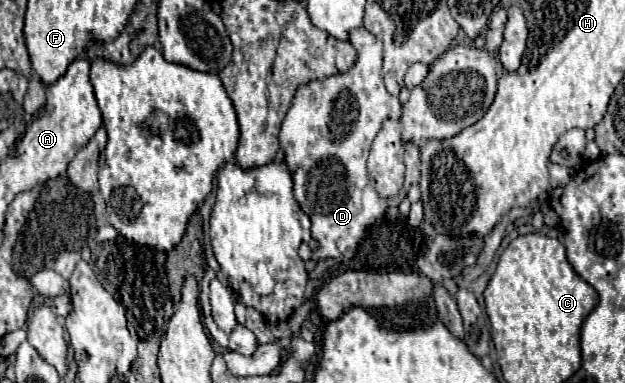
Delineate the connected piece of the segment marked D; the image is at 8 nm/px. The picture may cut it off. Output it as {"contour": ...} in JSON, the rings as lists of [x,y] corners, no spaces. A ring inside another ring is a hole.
{"contour":[[[366,28],[352,30],[350,42],[358,50],[354,68],[346,74],[300,86],[278,136],[284,164],[294,180],[294,198],[312,222],[312,238],[320,242],[318,250],[300,248],[300,256],[314,262],[326,258],[352,260],[366,230],[390,206],[398,206],[408,188],[420,180],[420,150],[414,144],[406,144],[406,184],[402,192],[392,200],[384,200],[372,190],[366,174],[370,144],[384,118],[400,118],[402,104],[384,88],[382,42]]]}

